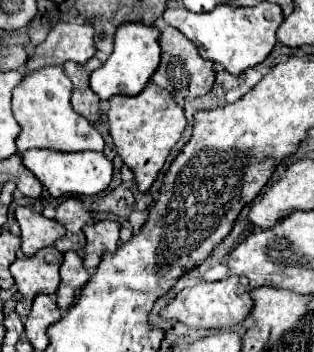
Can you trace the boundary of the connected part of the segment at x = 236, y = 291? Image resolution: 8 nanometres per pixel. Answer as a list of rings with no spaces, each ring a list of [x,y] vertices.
[[[228,277],[222,281],[214,281],[214,283],[200,281],[198,285],[180,291],[174,297],[174,301],[170,301],[168,307],[164,307],[160,311],[160,317],[184,323],[194,329],[230,329],[230,327],[242,323],[250,315],[252,307],[254,307],[254,303],[250,299],[248,279],[246,277]]]

